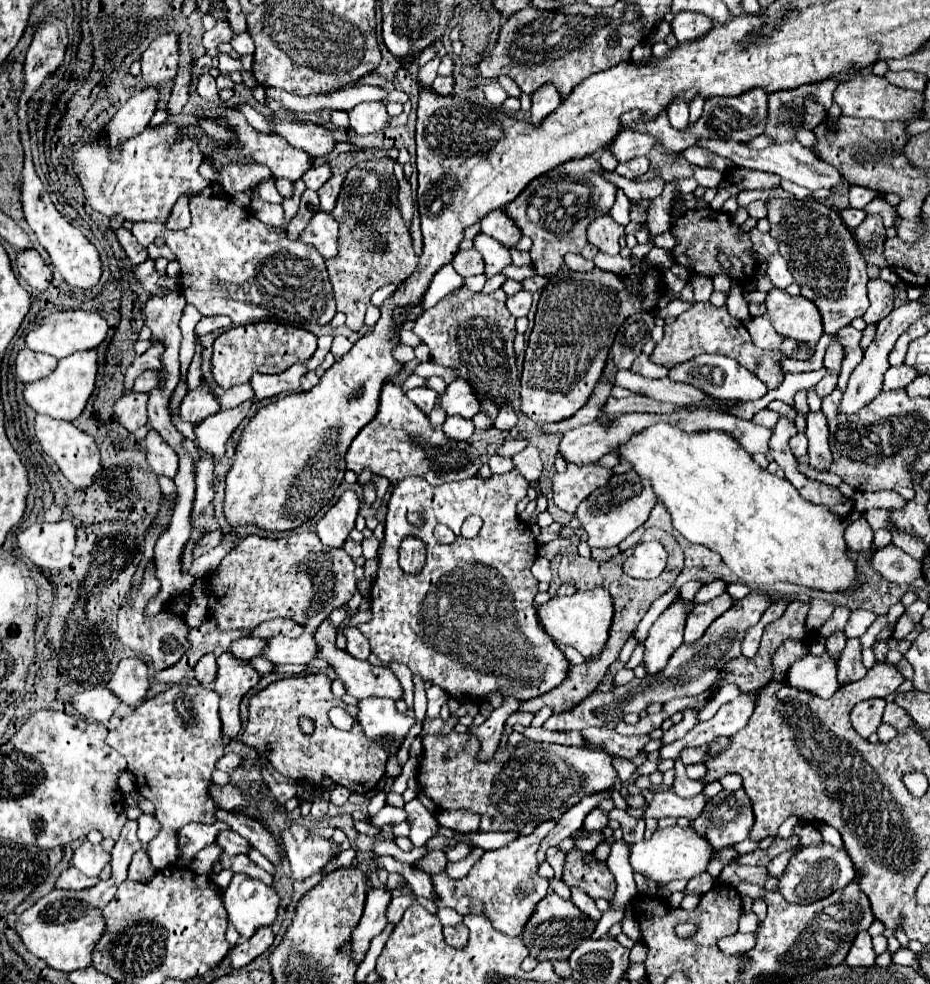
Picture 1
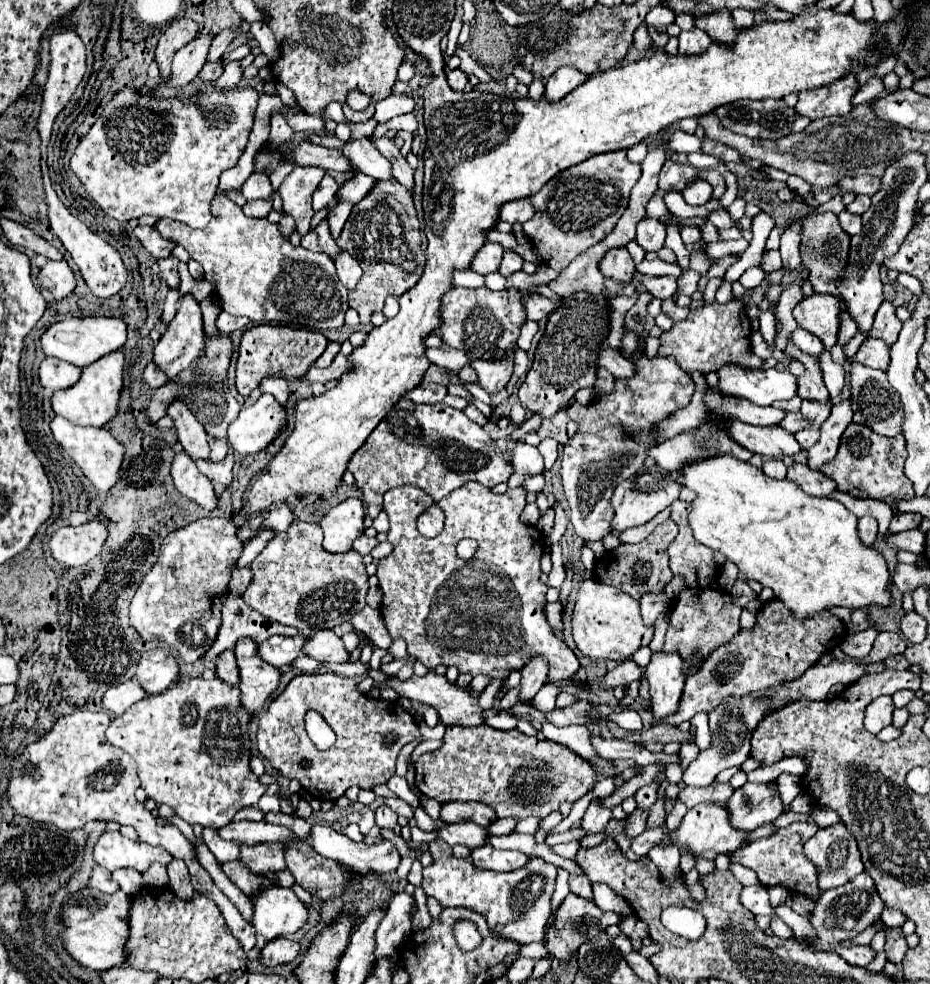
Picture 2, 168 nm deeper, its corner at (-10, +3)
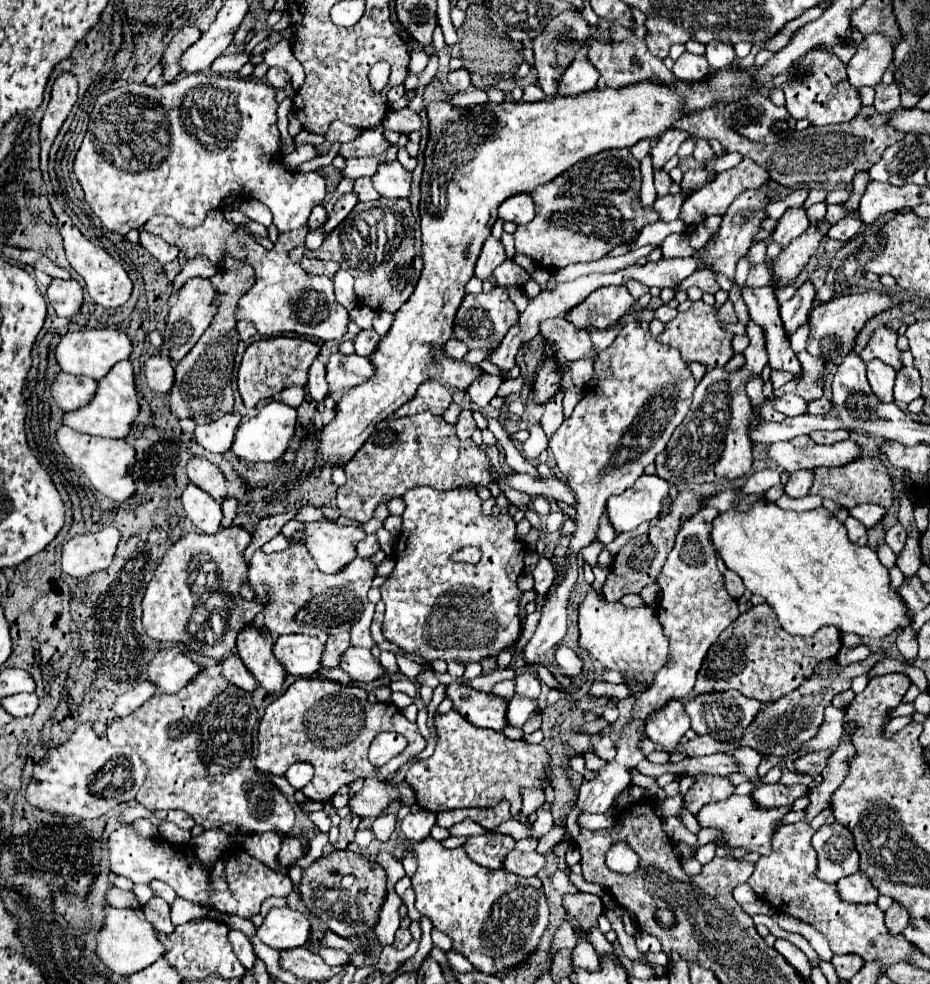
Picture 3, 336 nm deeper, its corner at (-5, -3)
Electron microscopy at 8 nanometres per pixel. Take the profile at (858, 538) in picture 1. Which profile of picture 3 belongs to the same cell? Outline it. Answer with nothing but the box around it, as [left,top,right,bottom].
[844,518,866,546]

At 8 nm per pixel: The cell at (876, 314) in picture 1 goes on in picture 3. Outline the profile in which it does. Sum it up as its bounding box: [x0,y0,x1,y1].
[862,326,902,370]

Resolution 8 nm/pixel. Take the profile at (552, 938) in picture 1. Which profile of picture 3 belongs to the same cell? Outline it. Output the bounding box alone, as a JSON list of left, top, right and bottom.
[564,892,602,930]

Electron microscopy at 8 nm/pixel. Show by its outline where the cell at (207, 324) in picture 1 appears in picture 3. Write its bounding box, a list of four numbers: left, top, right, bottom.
[238,320,258,342]

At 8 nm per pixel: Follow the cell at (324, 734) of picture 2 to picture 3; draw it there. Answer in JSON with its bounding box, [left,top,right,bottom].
[286,762,314,790]

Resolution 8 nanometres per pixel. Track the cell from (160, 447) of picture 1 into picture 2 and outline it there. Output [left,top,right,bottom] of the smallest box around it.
[171,450,217,510]

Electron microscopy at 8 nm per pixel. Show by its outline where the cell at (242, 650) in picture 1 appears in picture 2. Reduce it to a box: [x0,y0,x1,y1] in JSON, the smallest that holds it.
[259,636,305,672]

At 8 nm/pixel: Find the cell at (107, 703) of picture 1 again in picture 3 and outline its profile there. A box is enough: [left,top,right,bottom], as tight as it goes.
[114,682,156,716]

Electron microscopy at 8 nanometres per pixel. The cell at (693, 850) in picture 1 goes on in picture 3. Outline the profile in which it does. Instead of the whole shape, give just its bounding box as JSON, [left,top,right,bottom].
[698,794,792,854]

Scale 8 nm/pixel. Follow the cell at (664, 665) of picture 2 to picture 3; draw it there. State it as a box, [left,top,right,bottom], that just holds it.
[646,702,690,754]

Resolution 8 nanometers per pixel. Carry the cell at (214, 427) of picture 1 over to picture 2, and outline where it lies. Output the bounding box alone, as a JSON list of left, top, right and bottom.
[229,394,287,454]

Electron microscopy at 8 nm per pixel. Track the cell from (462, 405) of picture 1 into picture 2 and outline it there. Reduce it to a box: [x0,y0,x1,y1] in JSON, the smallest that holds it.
[471,350,513,394]

